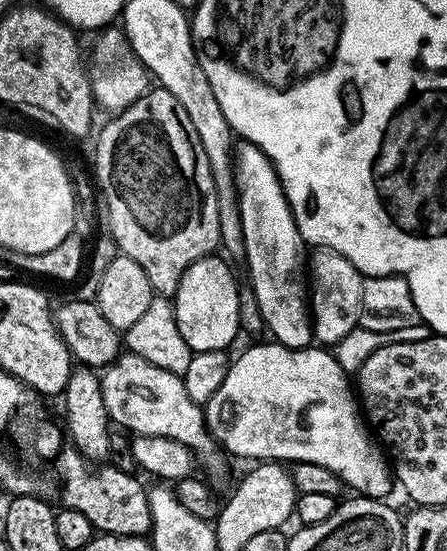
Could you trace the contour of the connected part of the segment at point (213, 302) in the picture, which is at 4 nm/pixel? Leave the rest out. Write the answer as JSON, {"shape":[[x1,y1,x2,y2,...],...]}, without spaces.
{"shape":[[209,256,188,266,174,295,176,327,178,332,182,332,182,340,186,340,186,344,194,352,227,351,229,349,228,345,235,340,236,334,241,333,239,320,241,287,236,286,236,278,232,275,231,268,222,259,216,257]]}

